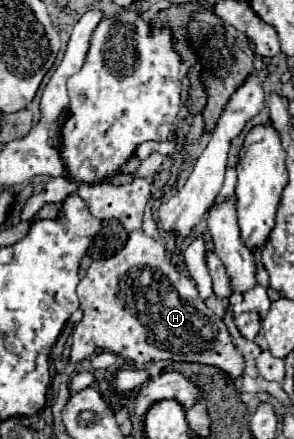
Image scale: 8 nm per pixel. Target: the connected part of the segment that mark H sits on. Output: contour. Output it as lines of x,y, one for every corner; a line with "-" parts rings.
65,177
49,179
47,185
33,193
25,203
21,221
31,221
43,205
59,205
71,191
77,191
85,199
91,215
101,219
117,219
129,233
125,247
109,259
93,261
77,285
83,319
71,333
71,359
81,361
95,349
109,349
115,355
131,359
137,367
161,359
193,361
219,367
231,377
241,377
245,367
243,357
233,347
223,319
217,317
203,299
199,299
195,281
177,273
163,243
147,237
141,229
143,211
151,195
151,183
135,177
131,183
123,185
99,183
95,187
77,187

